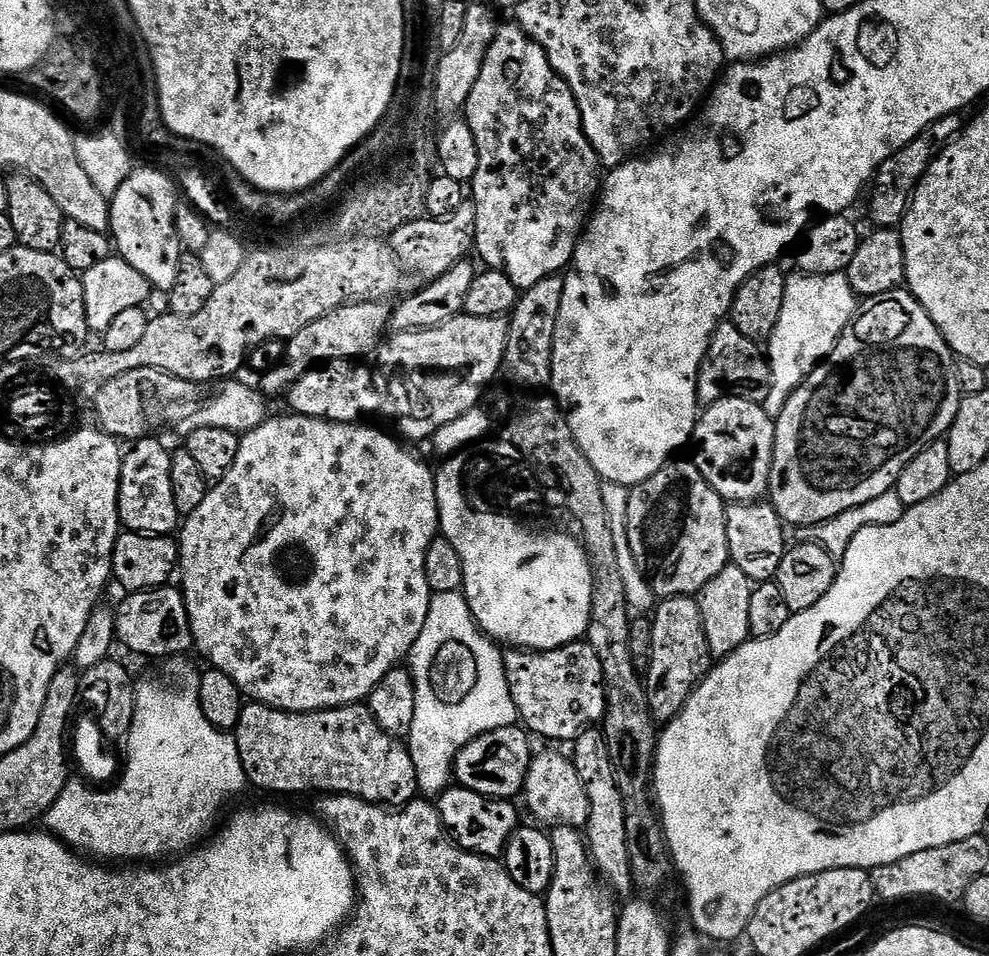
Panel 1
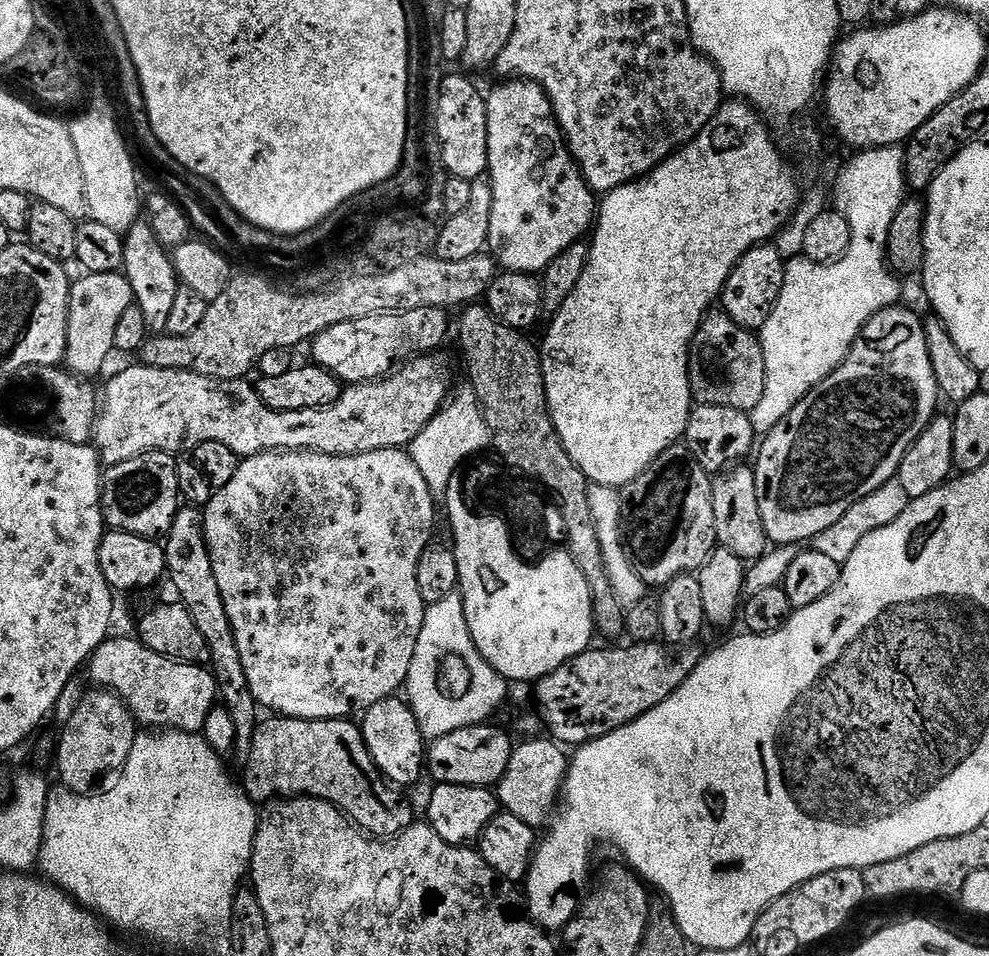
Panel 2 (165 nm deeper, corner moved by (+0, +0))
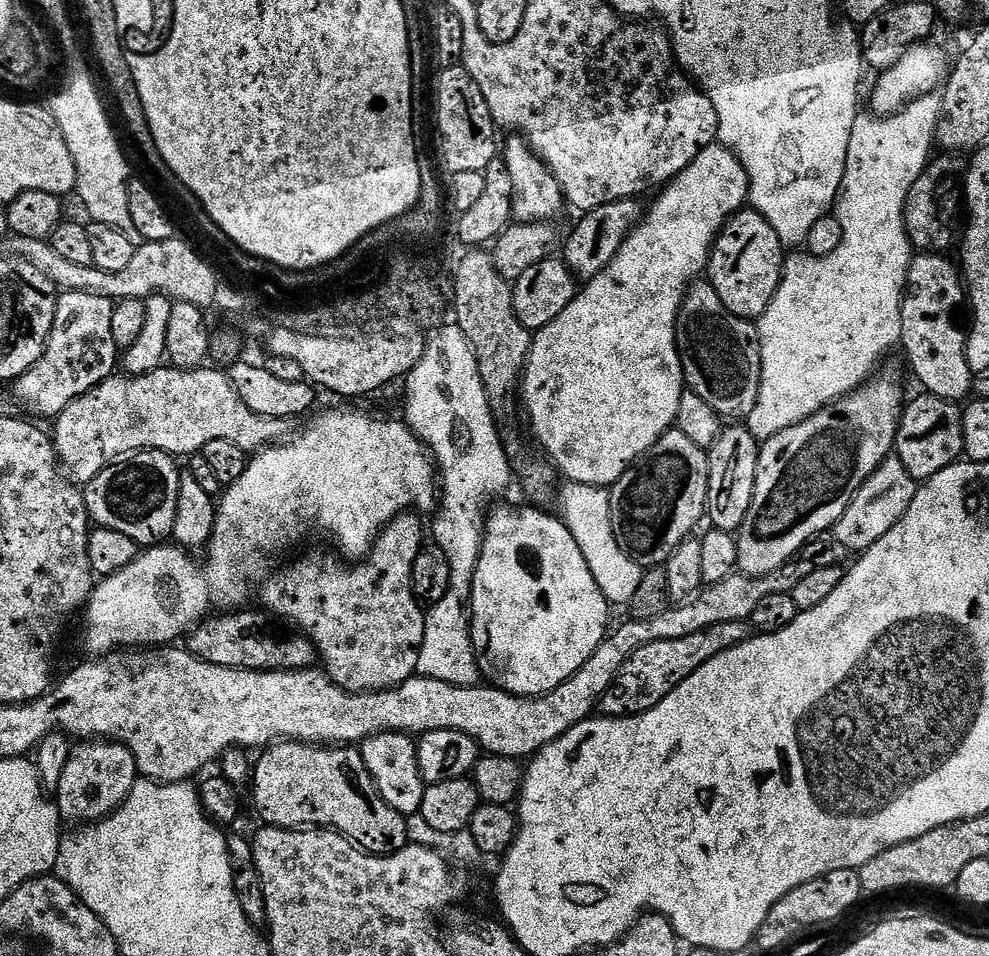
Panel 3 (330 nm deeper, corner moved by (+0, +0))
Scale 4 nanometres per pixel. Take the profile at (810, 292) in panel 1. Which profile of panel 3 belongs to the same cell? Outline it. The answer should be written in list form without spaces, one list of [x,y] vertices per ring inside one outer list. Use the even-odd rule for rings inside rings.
[[[933,94],[912,100],[892,116],[857,115],[850,134],[846,174],[834,205],[836,220],[842,222],[842,246],[838,246],[834,254],[825,256],[789,255],[784,261],[784,275],[780,277],[778,290],[770,306],[766,306],[758,318],[762,378],[758,402],[746,418],[746,426],[756,441],[774,438],[774,434],[801,424],[825,406],[851,395],[860,385],[868,383],[875,373],[872,371],[876,363],[900,344],[904,289],[914,255],[904,225],[904,207],[908,191],[930,163],[936,144],[936,127],[943,114],[944,101]]]

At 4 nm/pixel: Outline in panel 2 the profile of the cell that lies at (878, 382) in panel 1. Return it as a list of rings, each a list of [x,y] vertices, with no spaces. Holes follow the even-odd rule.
[[[900,307],[884,308],[872,318],[848,357],[763,437],[764,445],[762,440],[760,453],[759,448],[755,453],[756,493],[764,532],[773,545],[803,545],[822,534],[826,526],[834,526],[854,502],[874,494],[899,473],[906,450],[937,415],[936,403],[942,397],[930,362],[924,320]]]

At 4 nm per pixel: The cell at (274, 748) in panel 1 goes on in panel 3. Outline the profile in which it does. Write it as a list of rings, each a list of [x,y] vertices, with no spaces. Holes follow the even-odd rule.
[[[277,742],[267,750],[259,753],[260,761],[254,764],[254,785],[256,784],[256,812],[264,819],[265,825],[273,828],[291,828],[293,830],[304,830],[309,826],[315,826],[320,830],[331,830],[339,832],[341,836],[351,840],[353,844],[362,852],[369,853],[373,856],[390,856],[394,852],[399,852],[401,848],[409,843],[408,822],[405,817],[400,816],[378,794],[374,782],[364,765],[364,759],[360,753],[359,747],[356,746],[313,746],[311,744],[302,744],[299,742]]]

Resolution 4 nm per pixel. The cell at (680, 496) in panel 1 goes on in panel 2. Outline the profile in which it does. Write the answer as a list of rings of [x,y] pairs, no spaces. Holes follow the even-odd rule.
[[[683,443],[667,448],[663,456],[620,492],[622,536],[636,573],[645,585],[663,586],[675,576],[703,568],[717,547],[712,501],[713,477]]]

